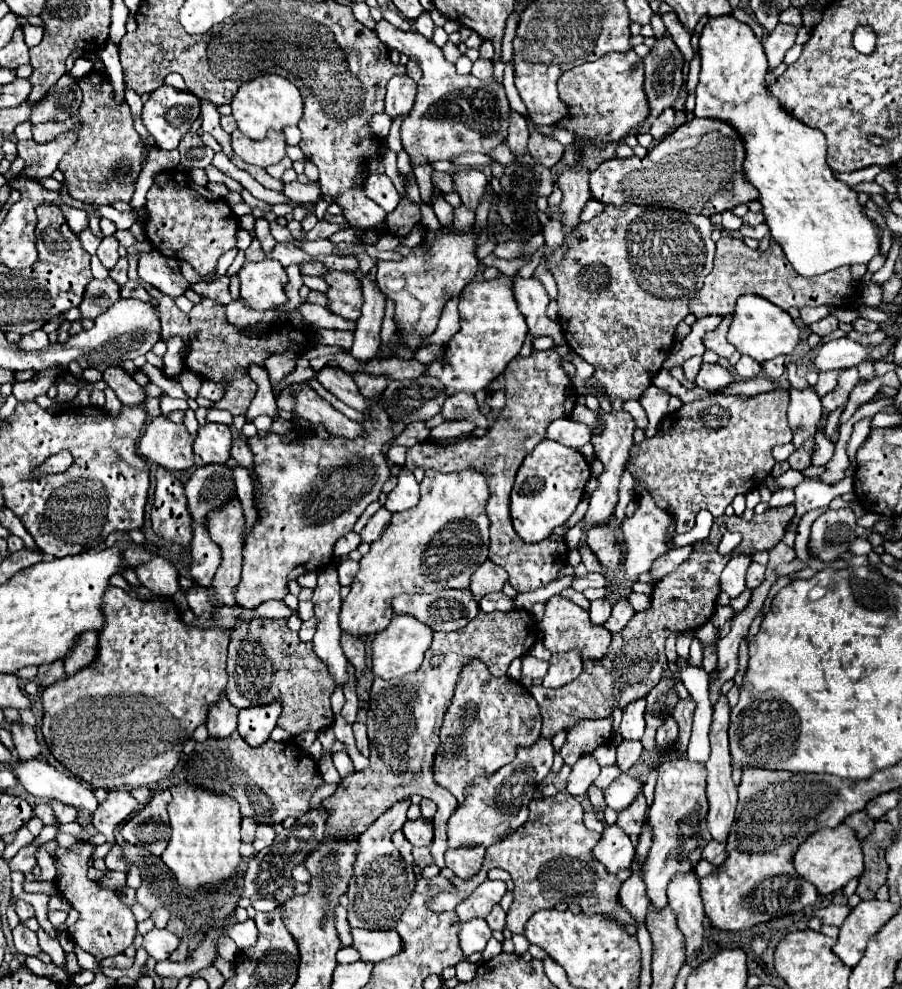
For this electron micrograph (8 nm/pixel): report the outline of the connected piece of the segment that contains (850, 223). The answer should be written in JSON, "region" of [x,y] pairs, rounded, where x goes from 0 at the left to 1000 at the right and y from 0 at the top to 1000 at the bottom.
{"region":[[[813,15],[786,17],[775,39],[777,74],[773,86],[771,118],[790,118],[808,122],[826,141],[826,181],[844,195],[848,223],[853,225],[855,240],[868,250],[870,260],[879,272],[890,280],[910,278],[932,268],[961,268],[977,254],[972,238],[972,225],[959,217],[959,209],[952,207],[950,195],[935,183],[926,181],[926,175],[915,163],[915,137],[908,130],[899,130],[875,118],[866,104],[850,94],[850,58],[844,41],[837,37],[828,23],[817,21]]]}

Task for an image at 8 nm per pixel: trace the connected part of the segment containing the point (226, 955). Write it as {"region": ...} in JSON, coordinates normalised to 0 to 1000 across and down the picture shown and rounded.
{"region":[[[247,947],[245,958],[243,958],[243,964],[245,964],[245,968],[247,968],[249,972],[261,972],[265,960],[263,960],[263,956],[261,956],[256,949],[249,949],[249,947]]]}

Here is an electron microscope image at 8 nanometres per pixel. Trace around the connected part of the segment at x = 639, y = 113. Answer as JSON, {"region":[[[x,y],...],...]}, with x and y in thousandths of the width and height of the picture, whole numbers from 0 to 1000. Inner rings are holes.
{"region":[[[704,52],[673,54],[657,64],[635,68],[620,78],[618,86],[620,98],[631,106],[631,114],[635,118],[626,130],[637,134],[637,143],[684,143],[688,137],[695,137],[697,130],[706,128],[708,122],[715,120],[715,114],[720,114],[713,94],[713,60],[706,58]]]}

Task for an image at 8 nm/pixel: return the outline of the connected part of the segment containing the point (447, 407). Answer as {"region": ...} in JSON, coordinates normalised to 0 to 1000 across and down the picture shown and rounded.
{"region":[[[507,397],[496,401],[496,405],[491,407],[489,420],[493,422],[493,426],[509,426],[509,424],[518,424],[522,428],[527,428],[533,434],[540,434],[540,422],[531,416],[531,410],[527,405],[524,399],[518,397]]]}

